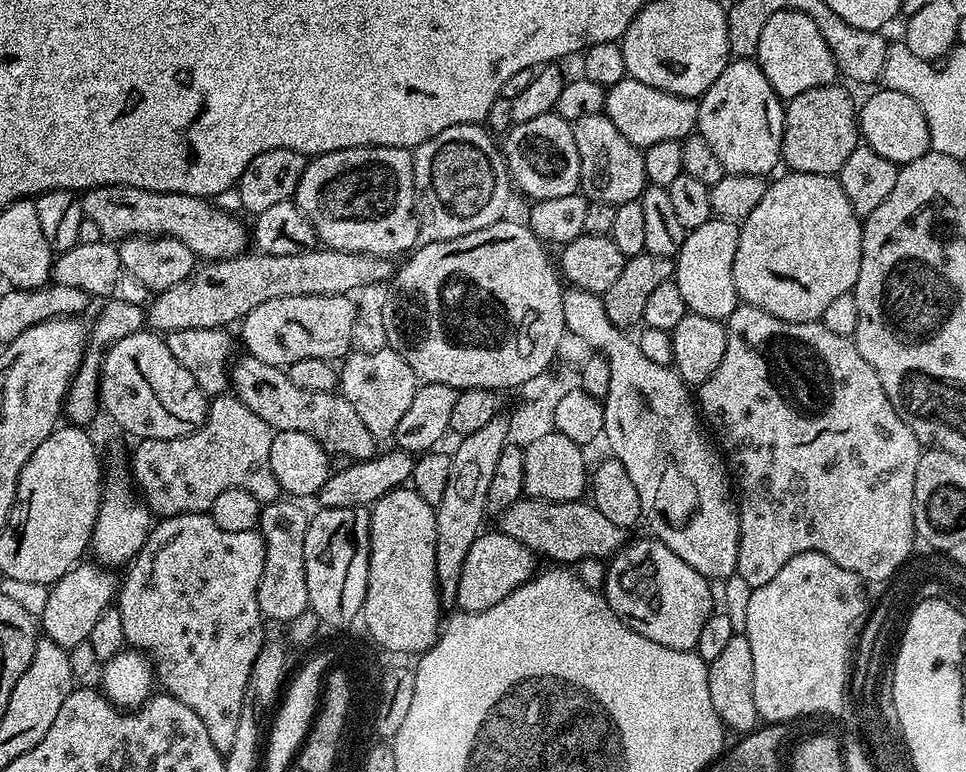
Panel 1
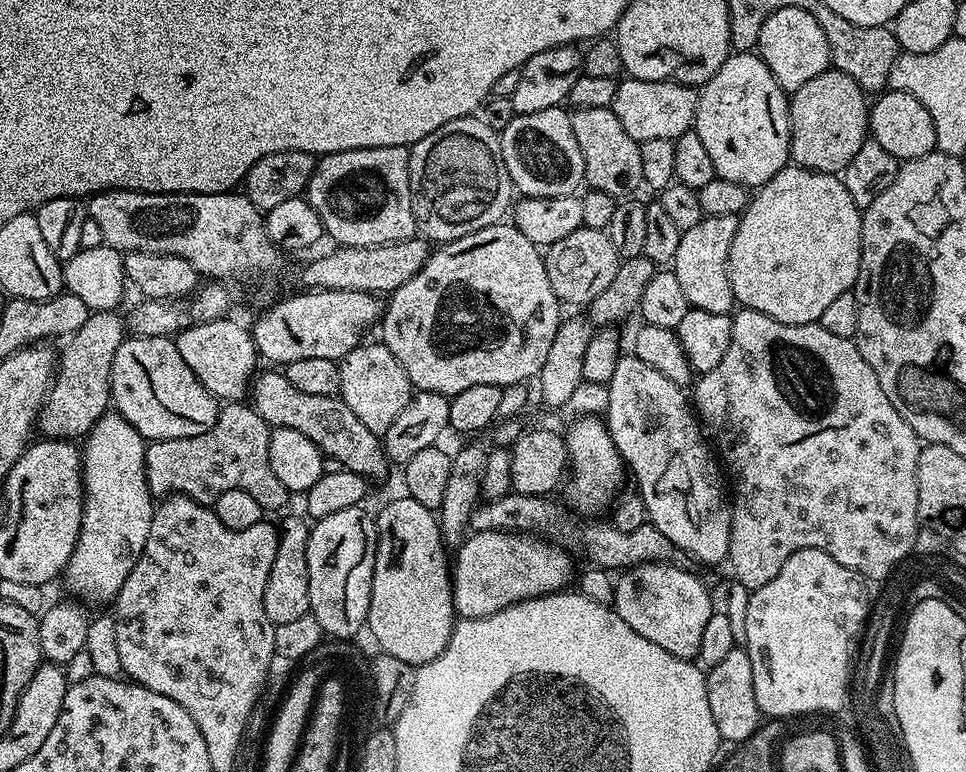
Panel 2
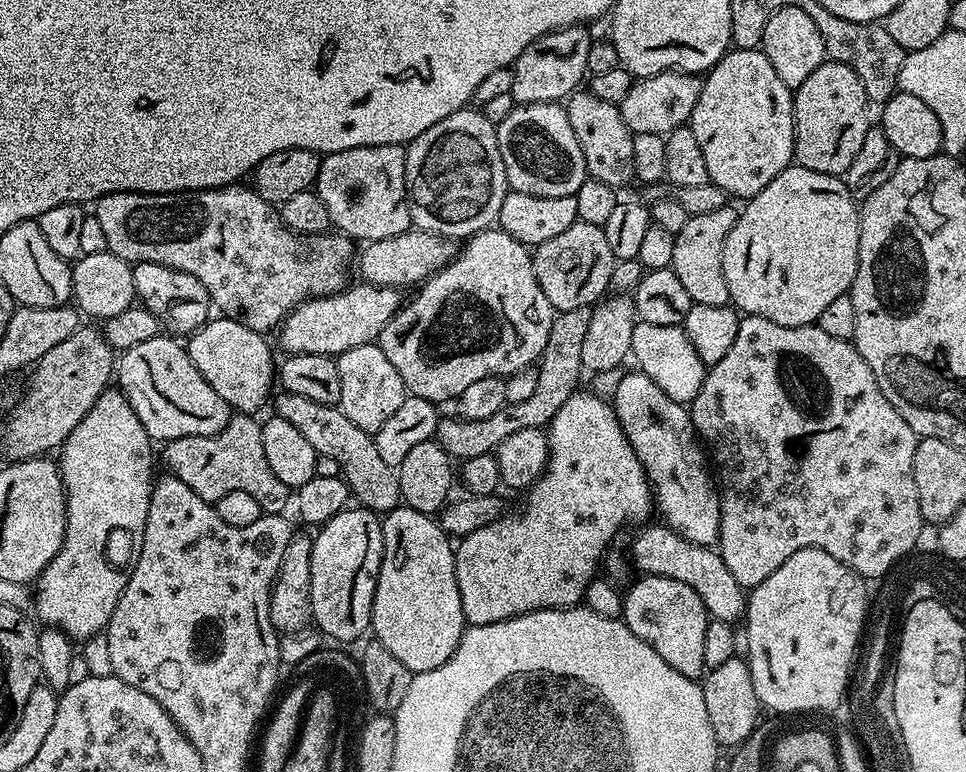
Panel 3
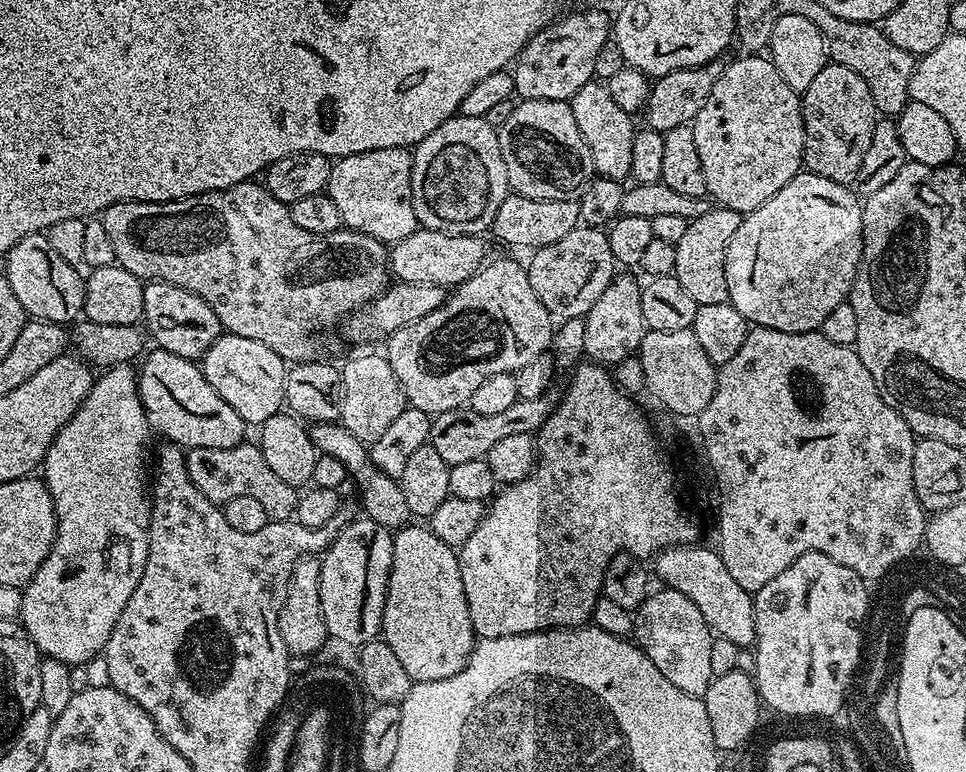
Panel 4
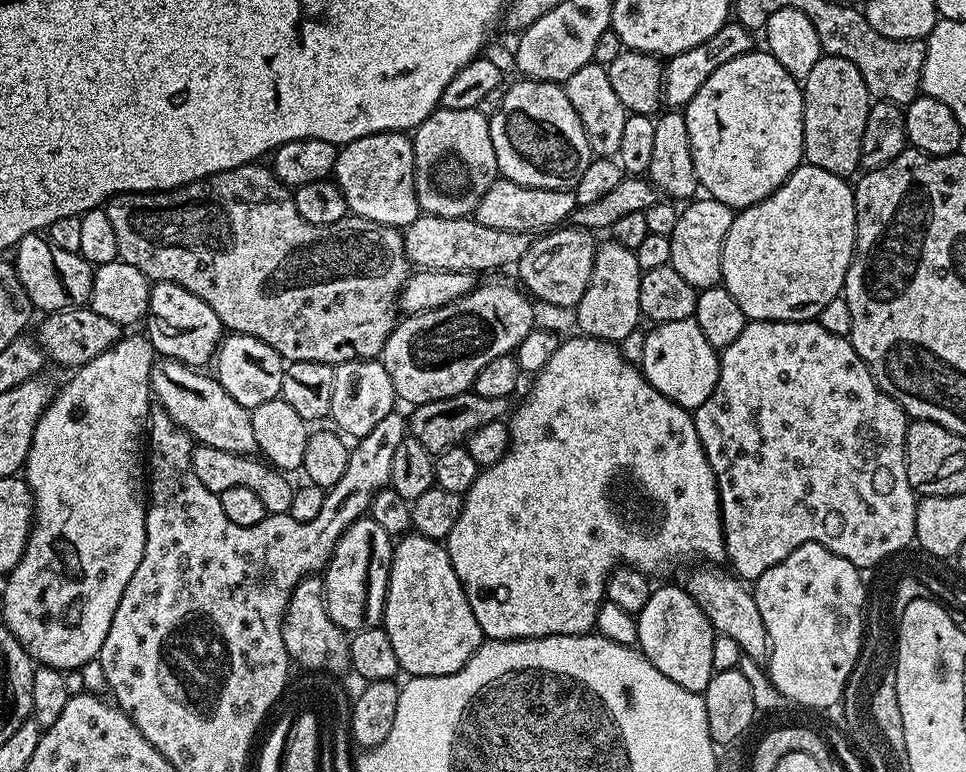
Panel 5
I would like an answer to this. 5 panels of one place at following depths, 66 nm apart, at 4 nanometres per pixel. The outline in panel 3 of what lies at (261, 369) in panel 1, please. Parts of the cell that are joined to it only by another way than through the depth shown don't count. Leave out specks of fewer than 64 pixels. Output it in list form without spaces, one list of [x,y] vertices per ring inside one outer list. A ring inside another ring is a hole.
[[[285,391],[279,395],[275,397],[275,415],[286,418],[290,426],[295,426],[301,434],[306,434],[306,442],[310,442],[310,446],[314,446],[319,455],[334,457],[340,467],[340,475],[347,482],[349,493],[359,507],[377,514],[387,514],[401,507],[397,469],[386,466],[382,454],[378,454],[373,433],[354,426],[354,422],[350,422],[350,418],[346,418],[346,414],[342,414],[337,405],[310,402],[298,394]]]

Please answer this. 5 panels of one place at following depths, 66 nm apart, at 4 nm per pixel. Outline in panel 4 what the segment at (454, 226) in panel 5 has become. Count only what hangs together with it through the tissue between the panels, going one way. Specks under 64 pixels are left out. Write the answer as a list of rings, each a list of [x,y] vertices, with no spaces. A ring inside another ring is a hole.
[[[417,227],[416,231],[406,234],[406,238],[395,241],[386,256],[386,264],[397,281],[455,286],[469,273],[484,263],[489,255],[488,248],[480,236],[471,236],[468,230],[445,230],[443,227]]]

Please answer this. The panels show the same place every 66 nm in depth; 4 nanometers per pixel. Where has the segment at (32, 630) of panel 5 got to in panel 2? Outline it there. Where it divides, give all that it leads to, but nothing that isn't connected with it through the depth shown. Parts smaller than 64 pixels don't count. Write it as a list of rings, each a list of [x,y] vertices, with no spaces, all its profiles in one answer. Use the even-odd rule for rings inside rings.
[[[115,410],[105,412],[83,441],[82,526],[74,554],[70,554],[70,562],[62,573],[62,580],[68,583],[68,588],[74,595],[81,596],[76,597],[81,601],[89,600],[92,604],[115,601],[146,546],[146,534],[150,534],[154,511],[154,497],[146,482],[145,447],[144,437]]]

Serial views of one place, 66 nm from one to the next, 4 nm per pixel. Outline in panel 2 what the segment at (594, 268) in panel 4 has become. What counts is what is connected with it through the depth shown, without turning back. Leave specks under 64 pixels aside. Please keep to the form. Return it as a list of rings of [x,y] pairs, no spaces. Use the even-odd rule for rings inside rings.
[[[582,227],[574,230],[574,234],[569,234],[567,238],[547,245],[543,257],[550,287],[565,305],[588,306],[614,281],[614,274],[621,264],[620,255],[614,250],[614,242],[610,242],[607,231],[603,228]]]

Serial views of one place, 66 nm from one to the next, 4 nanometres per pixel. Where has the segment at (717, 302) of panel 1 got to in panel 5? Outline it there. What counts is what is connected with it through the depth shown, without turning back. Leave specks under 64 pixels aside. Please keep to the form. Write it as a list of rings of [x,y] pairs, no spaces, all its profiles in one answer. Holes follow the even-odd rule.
[[[711,198],[700,199],[693,199],[679,209],[678,226],[674,226],[674,234],[668,237],[670,267],[678,270],[678,274],[682,274],[682,278],[686,278],[686,282],[690,282],[690,286],[697,290],[714,288],[721,283],[722,246],[734,215],[733,209],[722,202]]]

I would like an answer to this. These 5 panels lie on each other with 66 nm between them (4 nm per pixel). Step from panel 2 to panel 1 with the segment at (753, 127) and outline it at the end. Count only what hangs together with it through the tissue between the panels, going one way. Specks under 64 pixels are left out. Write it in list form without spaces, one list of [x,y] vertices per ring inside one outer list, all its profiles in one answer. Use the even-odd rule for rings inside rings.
[[[752,58],[733,59],[699,97],[699,135],[710,142],[725,173],[767,177],[781,163],[785,101],[766,82],[759,64]]]

